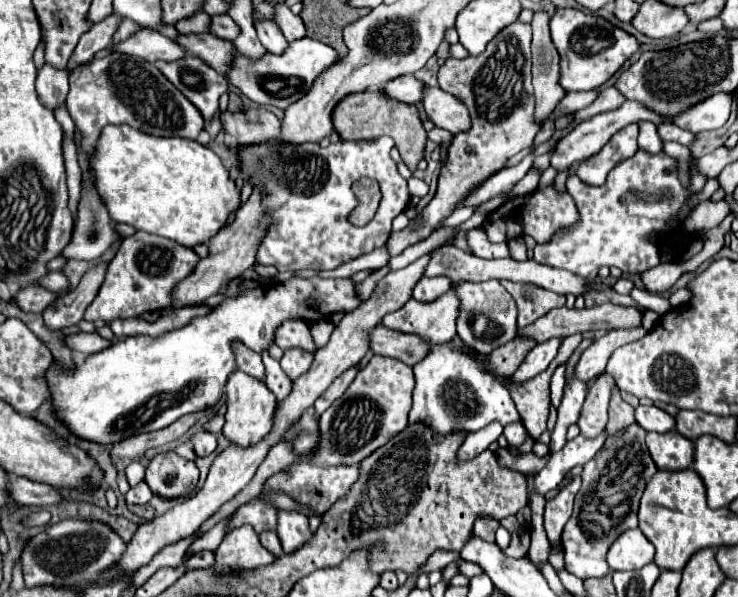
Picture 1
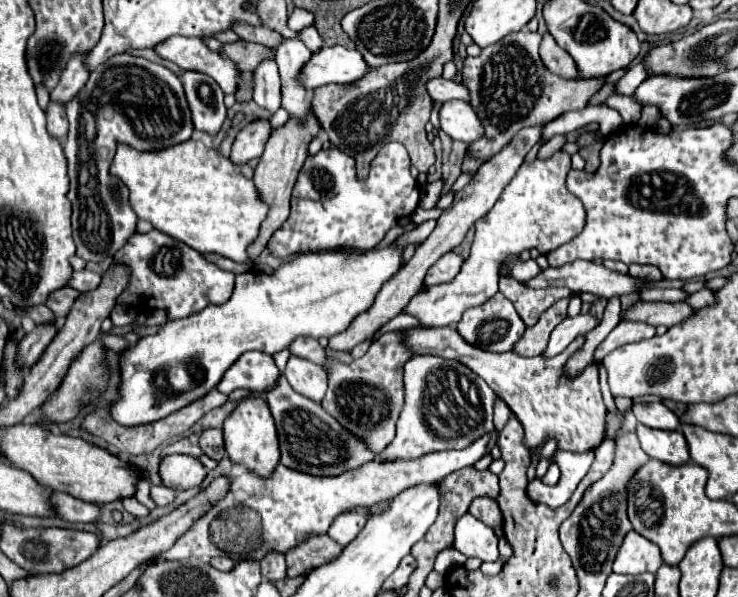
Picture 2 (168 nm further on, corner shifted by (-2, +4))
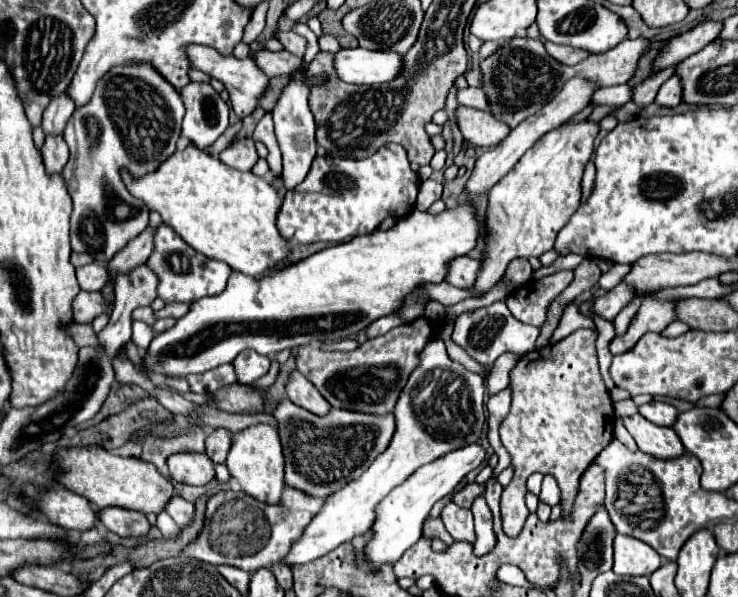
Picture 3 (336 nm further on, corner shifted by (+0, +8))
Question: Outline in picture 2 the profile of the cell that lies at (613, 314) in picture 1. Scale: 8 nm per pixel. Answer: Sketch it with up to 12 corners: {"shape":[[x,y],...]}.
{"shape":[[636,303],[626,319],[674,327],[694,309],[680,303]]}

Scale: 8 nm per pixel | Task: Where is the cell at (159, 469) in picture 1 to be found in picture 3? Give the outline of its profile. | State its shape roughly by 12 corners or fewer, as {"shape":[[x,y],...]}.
{"shape":[[204,453],[168,457],[170,477],[186,485],[214,479],[214,463]]}

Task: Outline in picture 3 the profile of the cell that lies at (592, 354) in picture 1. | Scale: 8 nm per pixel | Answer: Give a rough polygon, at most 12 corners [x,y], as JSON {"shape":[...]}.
{"shape":[[646,297],[628,331],[610,341],[624,353],[648,331],[660,333],[676,319],[676,301]]}

